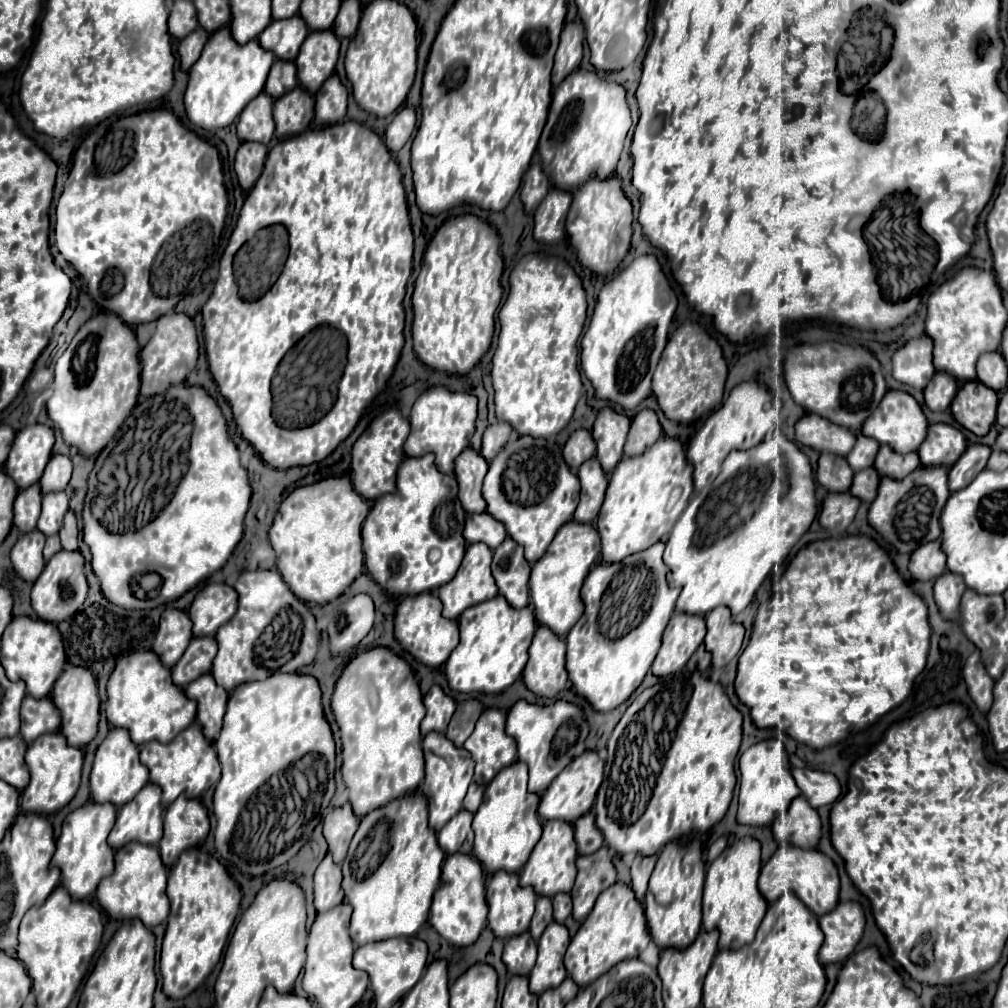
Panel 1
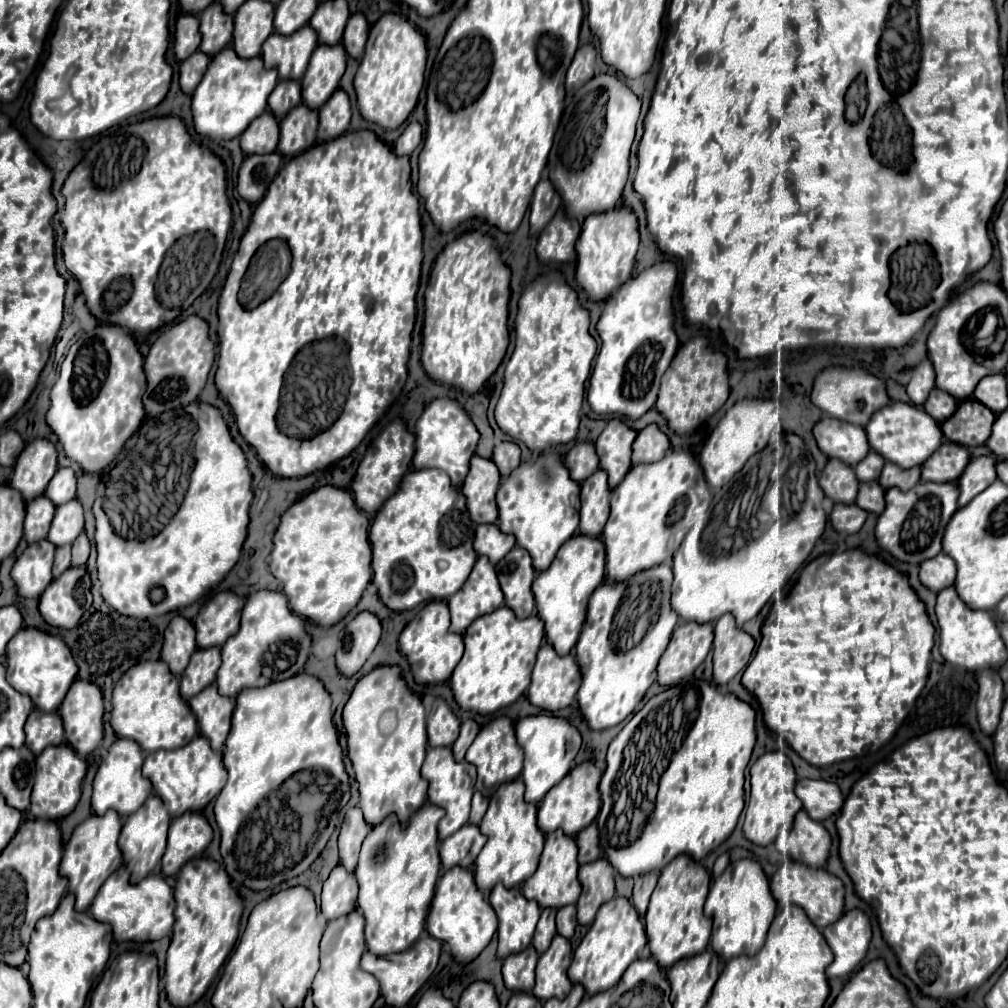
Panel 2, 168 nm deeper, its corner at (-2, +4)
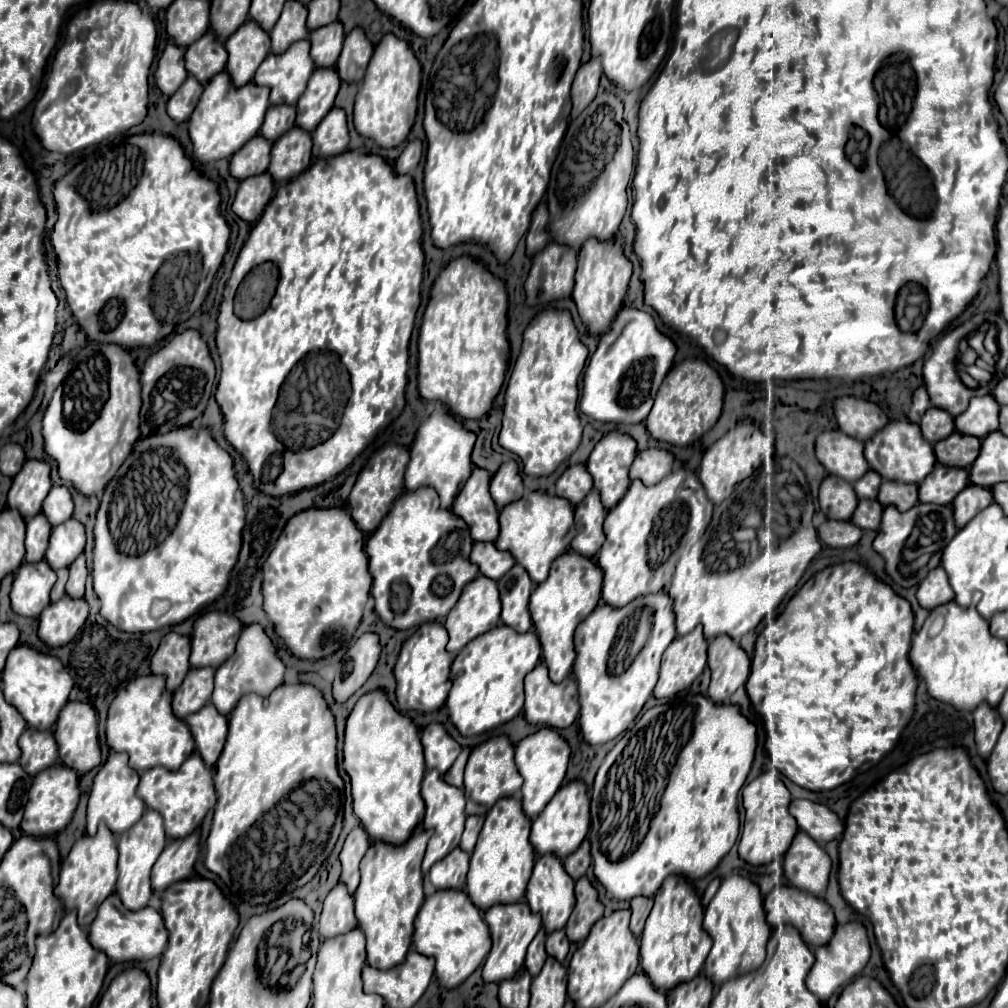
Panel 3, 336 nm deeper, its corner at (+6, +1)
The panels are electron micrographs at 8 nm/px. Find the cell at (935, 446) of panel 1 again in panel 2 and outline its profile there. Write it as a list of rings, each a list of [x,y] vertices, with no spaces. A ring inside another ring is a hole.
[[[940,445],[940,453],[922,465],[922,481],[928,483],[956,483],[970,461],[970,453],[962,445]]]

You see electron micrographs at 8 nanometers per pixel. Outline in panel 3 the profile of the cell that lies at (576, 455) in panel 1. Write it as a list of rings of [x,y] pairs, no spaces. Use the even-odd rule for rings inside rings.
[[[584,464],[568,466],[556,482],[556,494],[578,504],[592,490],[592,476],[588,474]]]

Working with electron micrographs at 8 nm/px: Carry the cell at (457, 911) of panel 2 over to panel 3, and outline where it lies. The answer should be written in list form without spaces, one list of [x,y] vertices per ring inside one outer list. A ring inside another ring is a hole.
[[[436,890],[426,898],[414,922],[414,948],[420,954],[436,960],[436,976],[444,988],[456,988],[462,984],[486,958],[492,946],[488,924],[482,920],[480,910],[468,900],[464,890]]]

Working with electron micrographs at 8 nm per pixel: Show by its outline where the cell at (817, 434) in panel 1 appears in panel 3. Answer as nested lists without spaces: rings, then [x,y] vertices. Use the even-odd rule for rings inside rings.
[[[824,430],[816,436],[816,458],[826,468],[846,482],[856,482],[868,472],[868,462],[864,458],[864,442],[840,432]]]

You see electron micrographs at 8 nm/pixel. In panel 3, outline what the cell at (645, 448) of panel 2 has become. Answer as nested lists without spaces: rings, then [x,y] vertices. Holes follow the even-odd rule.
[[[646,448],[636,454],[636,460],[630,468],[630,480],[638,478],[644,484],[660,482],[674,466],[674,456],[668,450]]]

